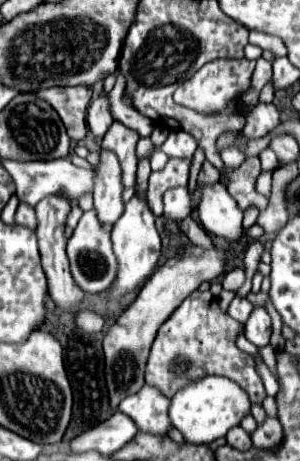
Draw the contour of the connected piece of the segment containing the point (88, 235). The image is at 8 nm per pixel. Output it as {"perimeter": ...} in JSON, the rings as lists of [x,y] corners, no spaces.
{"perimeter":[[[91,209],[83,213],[79,225],[73,231],[73,237],[67,243],[67,255],[71,261],[71,273],[75,283],[87,293],[105,291],[117,277],[117,257],[111,247],[111,227],[97,219],[97,211]]]}

